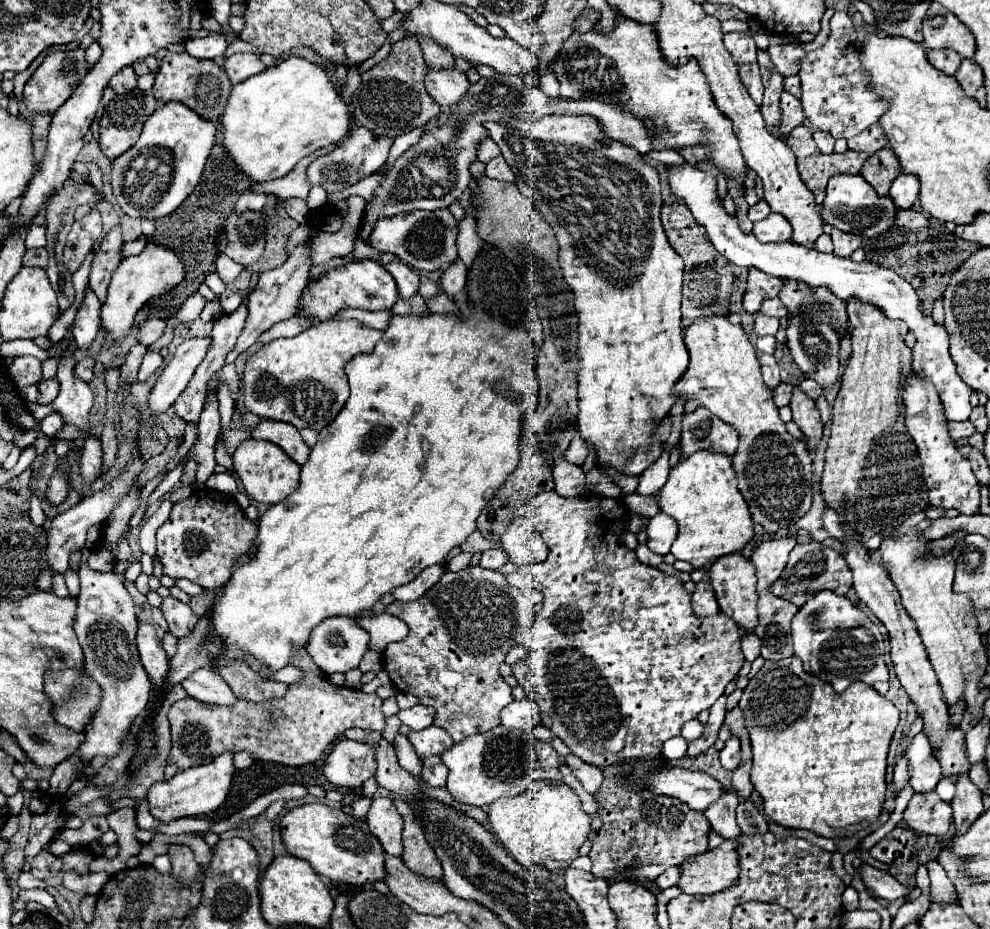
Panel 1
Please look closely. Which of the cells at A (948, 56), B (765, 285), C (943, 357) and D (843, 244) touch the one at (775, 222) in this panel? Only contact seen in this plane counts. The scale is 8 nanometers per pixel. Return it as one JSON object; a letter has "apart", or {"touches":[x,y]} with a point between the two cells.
{"A":"apart","B":"apart","C":{"touches":[768,242]},"D":"apart"}

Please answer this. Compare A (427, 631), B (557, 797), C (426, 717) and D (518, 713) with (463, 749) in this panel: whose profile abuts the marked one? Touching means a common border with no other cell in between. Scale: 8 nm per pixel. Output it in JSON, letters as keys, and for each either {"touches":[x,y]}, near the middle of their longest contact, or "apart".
{"A":{"touches":[478,733]},"B":{"touches":[526,788]},"C":"apart","D":{"touches":[514,728]}}

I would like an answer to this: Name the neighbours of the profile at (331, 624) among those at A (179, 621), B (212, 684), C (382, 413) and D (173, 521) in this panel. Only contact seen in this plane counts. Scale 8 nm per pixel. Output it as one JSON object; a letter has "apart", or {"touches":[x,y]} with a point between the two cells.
{"A":"apart","B":"apart","C":{"touches":[323,621]},"D":"apart"}

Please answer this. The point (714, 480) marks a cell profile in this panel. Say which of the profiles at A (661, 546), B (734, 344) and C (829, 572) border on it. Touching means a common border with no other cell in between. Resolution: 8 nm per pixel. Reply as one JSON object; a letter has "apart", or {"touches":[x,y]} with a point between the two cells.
{"A":{"touches":[676,527]},"B":{"touches":[741,493]},"C":"apart"}

